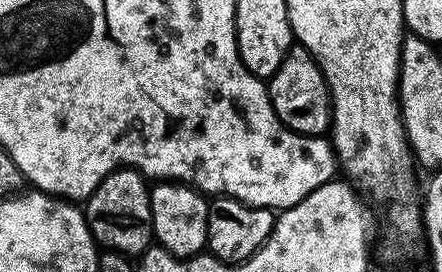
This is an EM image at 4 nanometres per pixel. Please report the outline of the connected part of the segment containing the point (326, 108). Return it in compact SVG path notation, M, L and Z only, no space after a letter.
M294 43L290 47L277 73L268 77L267 87L271 102L275 106L275 114L292 132L298 132L301 136L325 136L330 131L333 123L333 98L329 95L329 87L323 78L321 68L303 45Z

